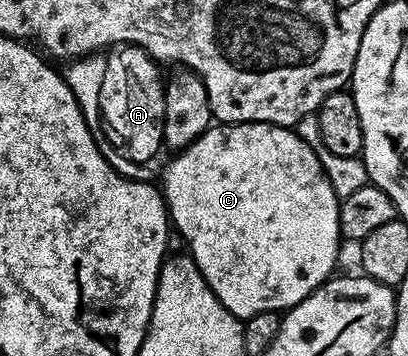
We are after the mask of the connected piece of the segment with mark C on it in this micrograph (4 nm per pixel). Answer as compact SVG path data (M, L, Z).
M226 123L212 124L189 147L178 150L175 157L163 169L163 185L161 192L164 201L167 202L169 221L172 226L179 228L181 236L187 240L189 256L195 260L201 275L209 283L213 295L221 299L221 303L234 317L246 319L257 315L261 311L286 311L301 303L318 289L324 281L328 280L336 272L335 264L339 261L339 245L341 246L341 234L339 231L339 203L340 194L333 191L327 178L327 172L319 162L316 146L305 143L299 138L294 128L286 125L270 125L269 123L241 123L240 125L228 125Z

